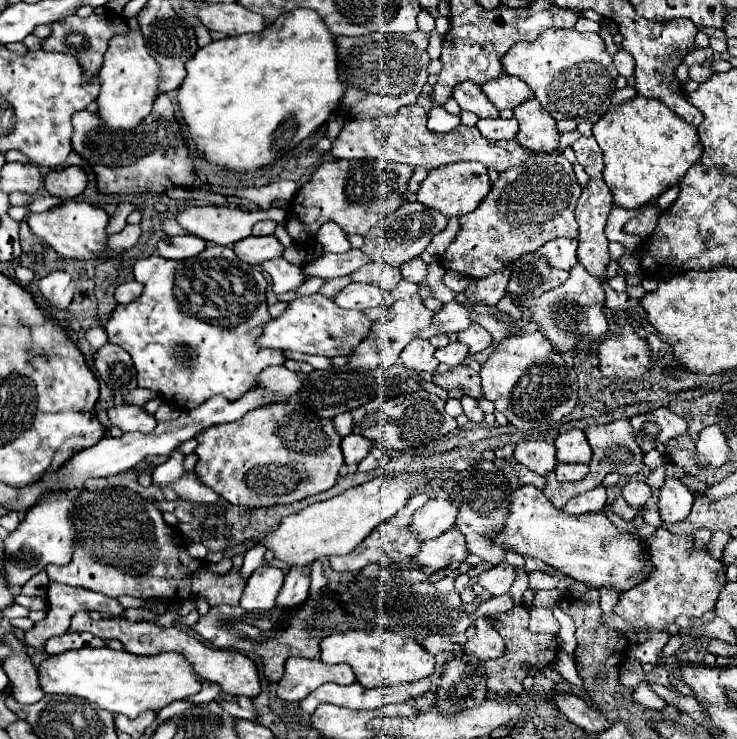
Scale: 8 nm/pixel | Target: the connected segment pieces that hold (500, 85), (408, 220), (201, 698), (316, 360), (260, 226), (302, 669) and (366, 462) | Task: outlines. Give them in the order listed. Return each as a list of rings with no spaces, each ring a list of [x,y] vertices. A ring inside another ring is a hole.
[[[503,76],[493,82],[487,82],[481,86],[481,90],[487,96],[487,100],[493,102],[493,106],[497,110],[515,108],[517,104],[521,104],[523,100],[533,96],[529,86],[525,86],[523,80],[519,80],[515,76]]]
[[[411,200],[399,210],[395,210],[393,214],[389,214],[387,218],[383,218],[379,226],[369,230],[369,234],[365,234],[363,252],[367,252],[371,260],[375,262],[387,262],[391,266],[401,266],[403,262],[419,256],[431,244],[433,236],[443,232],[445,228],[447,228],[447,218],[443,214],[423,206],[417,200]]]
[[[203,682],[201,692],[199,692],[199,694],[195,694],[195,696],[191,696],[191,702],[201,704],[201,702],[217,700],[217,698],[221,698],[221,690],[219,690],[219,686],[215,686],[215,684],[211,684],[211,682]]]
[[[285,352],[287,358],[293,358],[293,360],[301,360],[301,362],[309,362],[313,368],[317,370],[327,370],[331,368],[331,360],[325,358],[325,356],[305,356],[305,354],[297,354],[297,352]]]
[[[261,220],[253,226],[253,234],[255,236],[269,236],[275,232],[275,226],[277,226],[277,222],[273,222],[273,220]]]
[[[289,658],[285,662],[285,674],[277,684],[277,696],[285,702],[299,702],[325,682],[351,684],[355,674],[347,664],[323,664],[321,660]]]
[[[373,448],[373,450],[367,454],[367,458],[363,458],[363,460],[357,464],[357,468],[359,468],[359,472],[369,472],[369,470],[375,470],[375,468],[385,466],[387,462],[389,462],[389,454],[387,454],[385,450],[381,450],[381,448]]]

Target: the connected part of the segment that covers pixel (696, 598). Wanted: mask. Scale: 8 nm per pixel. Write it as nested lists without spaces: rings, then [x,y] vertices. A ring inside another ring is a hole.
[[[657,528],[657,532],[647,538],[647,550],[653,562],[651,578],[637,584],[633,590],[621,594],[615,612],[625,622],[633,626],[643,626],[651,634],[646,642],[630,650],[629,659],[638,660],[641,664],[657,664],[657,654],[663,650],[670,637],[665,628],[679,614],[685,614],[689,618],[701,618],[705,612],[715,610],[715,602],[719,596],[719,580],[713,580],[713,556],[709,548],[697,548],[695,536],[677,536],[665,528]]]

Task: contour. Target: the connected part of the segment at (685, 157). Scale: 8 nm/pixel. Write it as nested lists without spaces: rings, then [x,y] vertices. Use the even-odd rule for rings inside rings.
[[[635,96],[611,108],[593,126],[593,136],[605,158],[603,180],[615,204],[621,208],[639,208],[641,204],[657,200],[659,194],[685,176],[703,152],[695,126],[687,124],[673,110],[663,106],[663,102],[643,96]]]

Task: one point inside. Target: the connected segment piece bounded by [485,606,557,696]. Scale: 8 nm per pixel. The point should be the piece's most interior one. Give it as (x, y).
(524, 652)

